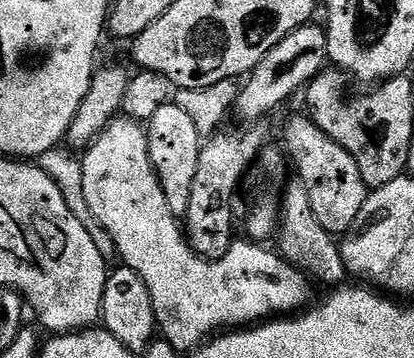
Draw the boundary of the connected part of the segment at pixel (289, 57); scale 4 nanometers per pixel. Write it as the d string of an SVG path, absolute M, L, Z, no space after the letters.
M316 23L302 25L292 31L272 50L268 51L264 59L257 64L252 73L245 80L239 90L235 103L235 114L244 120L244 123L256 121L270 114L276 107L288 100L297 89L298 92L308 85L311 78L321 70L326 63L327 37L323 26Z

